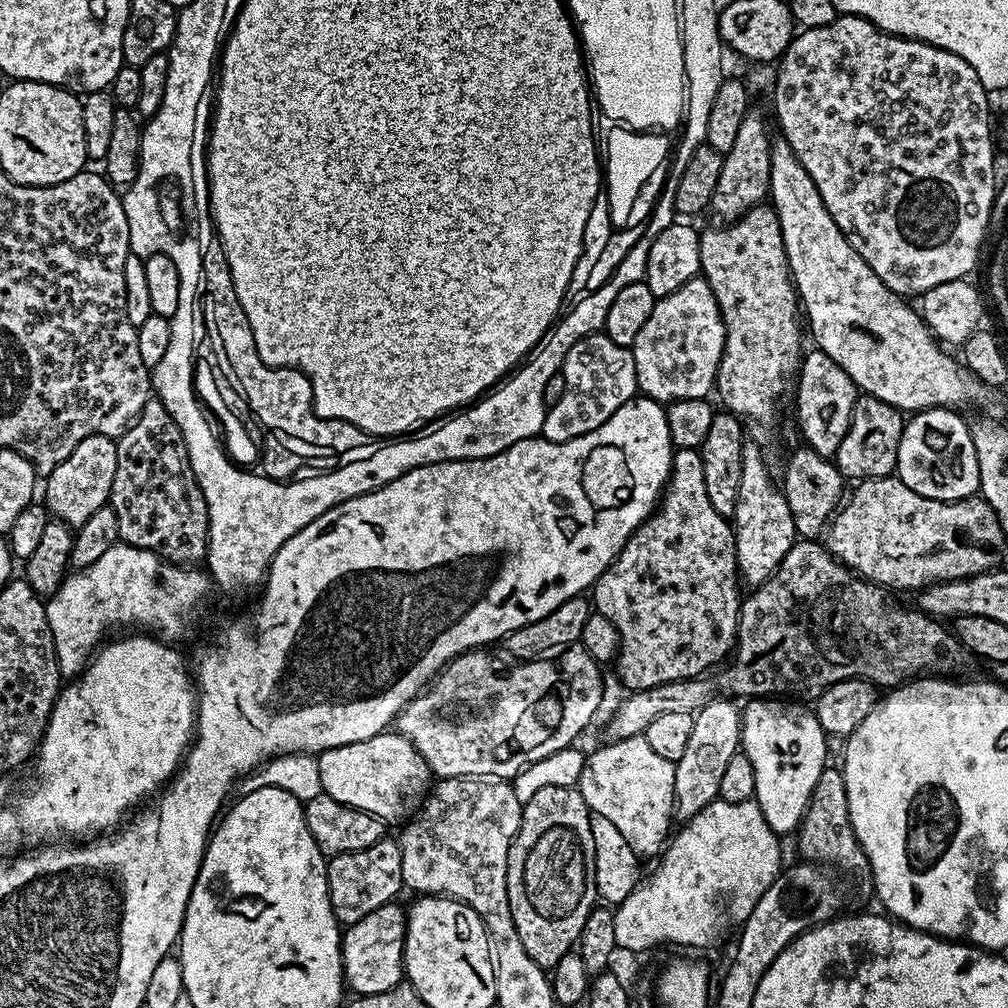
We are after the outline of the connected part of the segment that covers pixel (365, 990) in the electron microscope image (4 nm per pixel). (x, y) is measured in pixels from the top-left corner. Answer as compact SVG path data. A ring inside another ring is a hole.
M400 902L378 906L362 922L347 925L342 932L340 953L344 959L344 982L353 988L356 996L382 994L395 988L405 979L404 974L404 935L408 918L405 905Z

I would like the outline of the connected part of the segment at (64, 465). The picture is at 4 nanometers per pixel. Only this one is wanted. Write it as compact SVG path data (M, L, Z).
M91 436L82 438L74 446L74 454L63 460L52 473L46 477L42 488L43 503L55 519L75 530L84 525L98 510L102 510L111 501L114 486L114 470L118 470L116 440L110 436Z

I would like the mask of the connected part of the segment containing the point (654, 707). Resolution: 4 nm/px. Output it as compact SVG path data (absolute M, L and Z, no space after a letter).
M800 538L776 567L776 573L765 584L743 597L740 623L734 655L711 674L691 680L675 680L658 686L632 690L616 708L616 713L604 728L605 741L644 735L646 726L662 714L700 712L713 698L804 698L819 694L834 682L862 676L877 686L899 686L909 678L935 674L952 678L968 664L970 653L951 631L943 628L939 619L926 615L915 607L903 608L891 600L881 585L856 575L837 560L823 543L812 538Z

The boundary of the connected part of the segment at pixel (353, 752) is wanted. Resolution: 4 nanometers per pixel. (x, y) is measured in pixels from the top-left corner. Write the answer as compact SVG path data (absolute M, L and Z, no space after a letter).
M386 730L374 738L319 753L319 778L325 795L335 801L372 813L391 824L409 819L427 799L434 774L421 752L400 733Z

